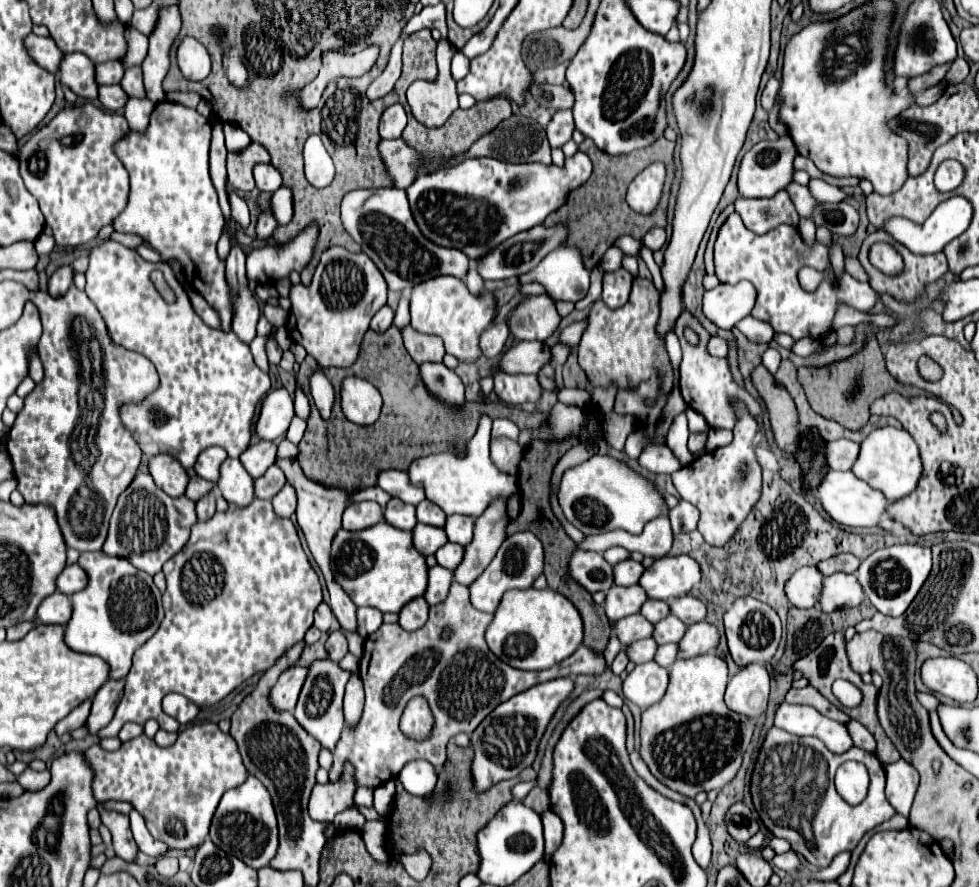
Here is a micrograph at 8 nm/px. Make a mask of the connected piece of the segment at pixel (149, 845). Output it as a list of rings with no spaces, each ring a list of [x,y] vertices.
[[[136,810],[130,812],[130,826],[132,826],[134,840],[138,844],[138,850],[142,850],[144,854],[148,854],[152,858],[158,858],[158,856],[168,852],[168,846],[164,842],[158,842],[158,840],[154,840],[150,836],[150,832],[148,832],[148,828],[144,824],[144,818]]]

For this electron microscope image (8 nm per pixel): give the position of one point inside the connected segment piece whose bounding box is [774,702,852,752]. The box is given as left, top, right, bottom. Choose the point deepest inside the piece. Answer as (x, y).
(801, 720)

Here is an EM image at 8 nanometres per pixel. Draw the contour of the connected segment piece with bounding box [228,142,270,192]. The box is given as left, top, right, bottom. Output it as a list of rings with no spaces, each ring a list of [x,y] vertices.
[[[250,142],[248,150],[242,150],[240,154],[228,152],[228,182],[234,190],[254,190],[252,168],[256,162],[270,162],[270,154],[266,152],[266,148],[256,142]]]

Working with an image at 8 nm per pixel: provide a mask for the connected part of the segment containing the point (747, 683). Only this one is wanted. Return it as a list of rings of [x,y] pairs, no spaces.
[[[762,664],[744,666],[726,688],[726,706],[746,718],[758,718],[766,712],[770,694],[770,674]]]

